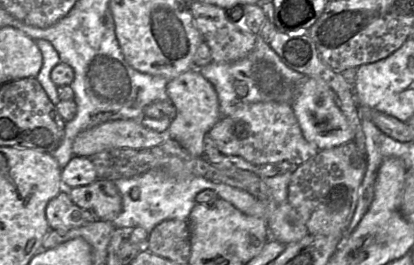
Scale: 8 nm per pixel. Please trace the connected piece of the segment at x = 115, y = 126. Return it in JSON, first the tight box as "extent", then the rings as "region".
{"extent":[73,120,171,157],"region":[[[114,120],[102,123],[93,128],[80,132],[73,142],[74,156],[90,157],[105,149],[113,148],[131,148],[145,149],[158,146],[171,139],[167,130],[164,132],[156,132],[142,126],[140,120]]]}

